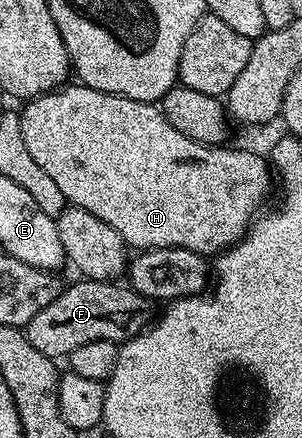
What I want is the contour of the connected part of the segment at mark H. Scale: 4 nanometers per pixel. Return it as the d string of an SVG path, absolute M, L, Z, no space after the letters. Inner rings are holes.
M67 83L60 89L53 89L51 93L31 97L23 105L26 106L20 109L20 124L24 135L24 147L28 147L28 155L32 155L32 159L36 159L36 163L41 169L54 180L56 187L60 187L60 191L64 191L66 202L96 215L96 219L104 219L104 223L108 223L108 227L112 227L112 231L116 231L116 235L120 235L131 250L184 247L188 251L196 251L203 255L225 253L227 249L234 248L241 241L255 220L256 214L263 208L263 206L261 207L262 200L265 199L266 192L270 189L270 177L272 181L272 169L263 154L261 157L260 154L249 153L246 149L226 149L227 147L200 143L196 139L176 131L176 127L172 127L172 123L168 123L168 119L157 104L96 91L81 83Z

